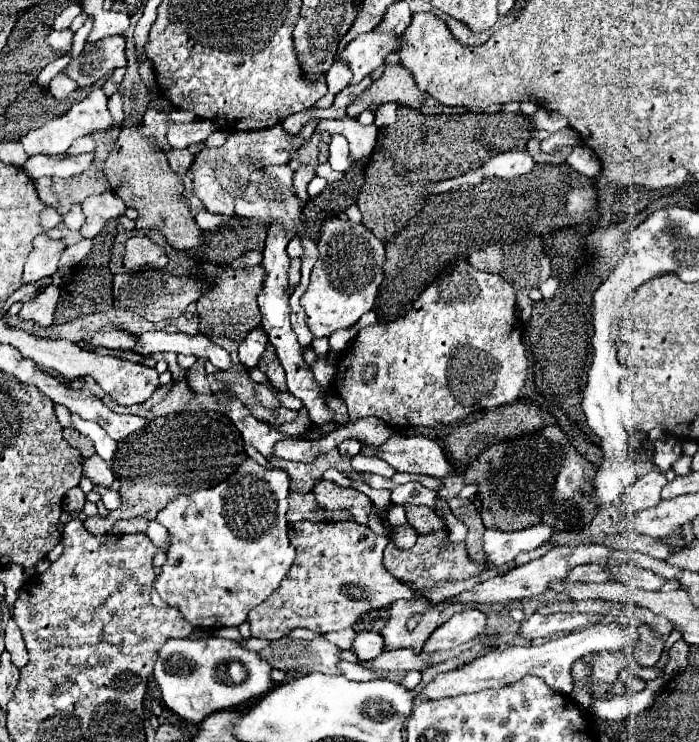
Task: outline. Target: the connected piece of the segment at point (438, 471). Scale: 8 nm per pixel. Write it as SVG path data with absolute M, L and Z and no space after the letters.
M394 434L382 446L368 446L368 456L388 462L396 472L444 478L454 474L442 448L424 436Z

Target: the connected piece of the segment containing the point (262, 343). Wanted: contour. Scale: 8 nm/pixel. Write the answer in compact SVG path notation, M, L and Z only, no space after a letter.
M256 326L254 330L250 330L248 336L238 346L240 362L246 368L256 368L262 352L266 350L266 344L268 344L268 336L266 336L266 332L264 332L262 326Z

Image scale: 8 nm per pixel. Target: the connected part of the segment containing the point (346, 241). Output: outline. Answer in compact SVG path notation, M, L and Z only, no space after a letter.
M344 218L324 220L318 250L320 258L314 264L310 286L300 300L306 312L306 324L314 338L330 336L336 330L350 328L360 320L362 314L372 310L378 286L384 278L382 264L386 260L384 244L362 224L352 224Z

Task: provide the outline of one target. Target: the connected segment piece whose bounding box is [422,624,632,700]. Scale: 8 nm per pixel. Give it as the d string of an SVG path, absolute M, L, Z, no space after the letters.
M608 624L608 626L594 626L594 628L586 628L582 632L570 632L562 638L550 640L542 646L506 646L506 648L498 648L458 670L450 670L440 674L436 680L432 680L426 688L424 688L424 696L428 696L430 700L438 700L438 698L446 698L446 696L458 696L458 694L468 694L468 692L480 692L484 688L502 688L502 686L510 686L514 682L518 682L520 678L528 676L540 676L546 680L546 684L556 690L556 694L570 694L574 684L568 684L568 672L572 668L572 664L582 658L584 654L592 654L592 652L600 652L600 650L612 650L612 652L620 652L624 650L628 644L632 642L632 636L628 634L626 626L620 624Z

